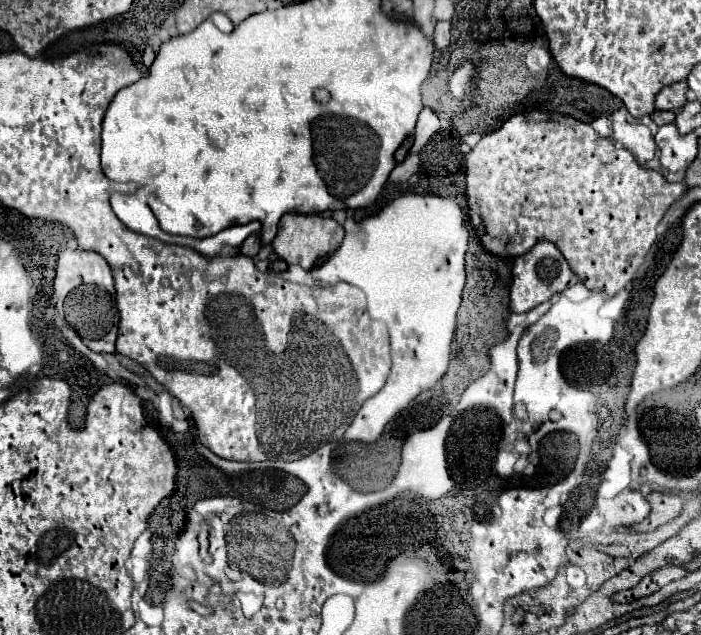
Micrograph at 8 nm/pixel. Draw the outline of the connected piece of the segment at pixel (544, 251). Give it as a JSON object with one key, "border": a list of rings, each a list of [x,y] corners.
{"border":[[[538,241],[528,253],[520,255],[512,263],[512,285],[510,285],[510,309],[514,313],[526,313],[536,305],[550,301],[552,295],[578,283],[578,277],[566,263],[564,255],[550,241]]]}

